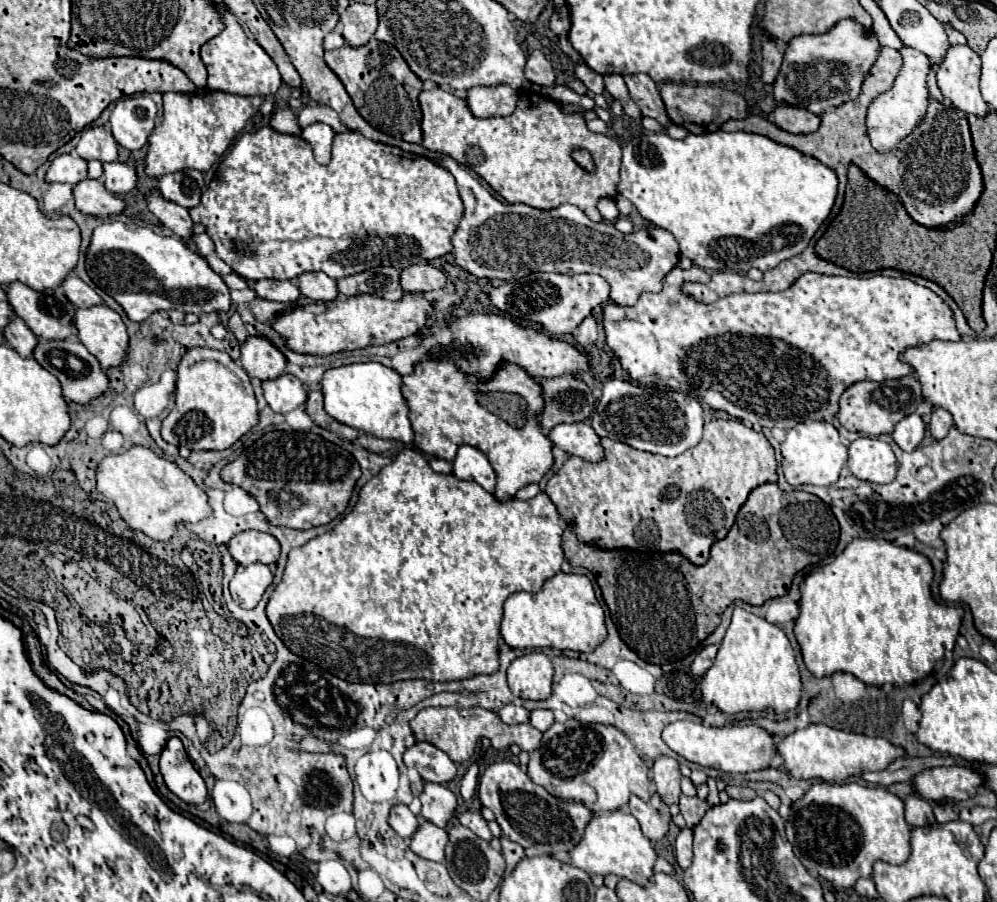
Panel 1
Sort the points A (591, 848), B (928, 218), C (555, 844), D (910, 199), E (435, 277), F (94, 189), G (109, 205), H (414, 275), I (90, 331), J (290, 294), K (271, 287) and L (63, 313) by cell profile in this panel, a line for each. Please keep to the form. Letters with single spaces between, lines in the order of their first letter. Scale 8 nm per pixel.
A
B D
C
E H
F G
I
J K
L

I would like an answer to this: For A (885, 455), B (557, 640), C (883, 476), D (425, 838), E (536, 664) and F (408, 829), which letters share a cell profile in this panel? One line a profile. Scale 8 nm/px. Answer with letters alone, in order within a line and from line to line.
A C
B
D
E
F

